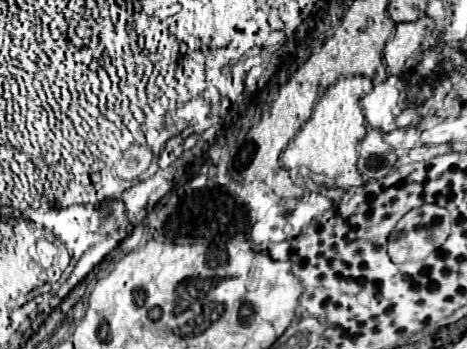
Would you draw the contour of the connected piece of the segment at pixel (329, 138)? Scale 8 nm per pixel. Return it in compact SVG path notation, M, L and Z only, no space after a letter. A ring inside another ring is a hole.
M343 76L315 104L311 118L299 130L299 134L289 142L283 152L283 168L309 168L317 174L327 174L335 178L339 188L361 186L363 178L357 170L357 146L367 134L367 120L361 112L361 98L371 92L371 80L365 76Z

